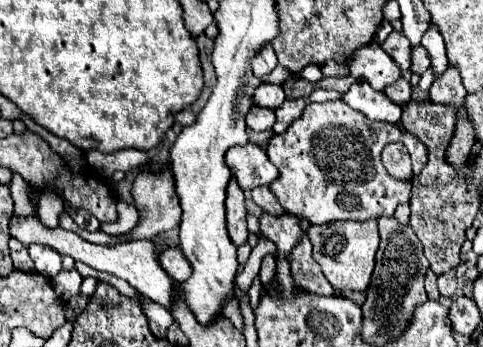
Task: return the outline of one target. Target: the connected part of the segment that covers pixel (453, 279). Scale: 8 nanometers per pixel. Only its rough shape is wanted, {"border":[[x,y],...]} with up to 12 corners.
{"border":[[455,272],[437,278],[441,296],[455,296],[457,276]]}

